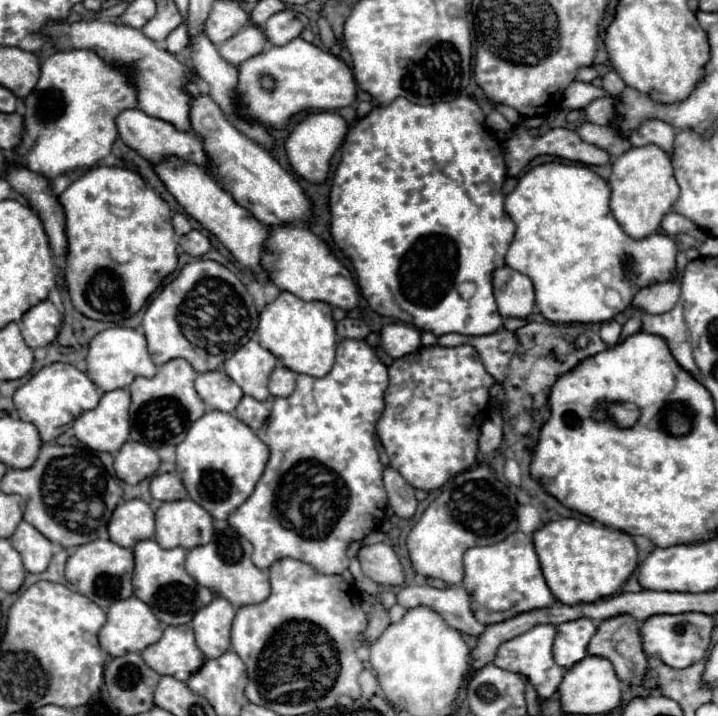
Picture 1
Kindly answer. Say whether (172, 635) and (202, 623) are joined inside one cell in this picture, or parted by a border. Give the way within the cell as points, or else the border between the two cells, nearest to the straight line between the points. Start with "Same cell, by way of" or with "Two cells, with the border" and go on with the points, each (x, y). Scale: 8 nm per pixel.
Two cells, with the border (190, 625), (192, 626), (192, 631), (195, 635), (195, 642), (197, 643), (199, 650), (203, 652), (203, 654), (205, 655), (206, 659)

